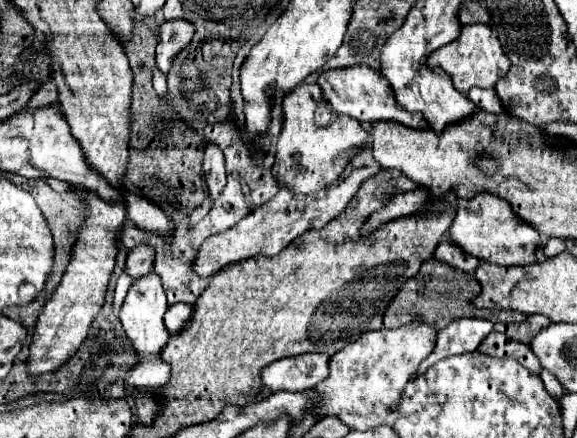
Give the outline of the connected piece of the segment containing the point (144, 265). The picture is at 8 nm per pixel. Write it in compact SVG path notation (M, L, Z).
M139 245L137 249L133 249L127 257L127 263L125 263L125 273L131 275L131 279L135 281L137 277L143 277L147 275L151 269L153 269L153 249L151 247L143 247Z

